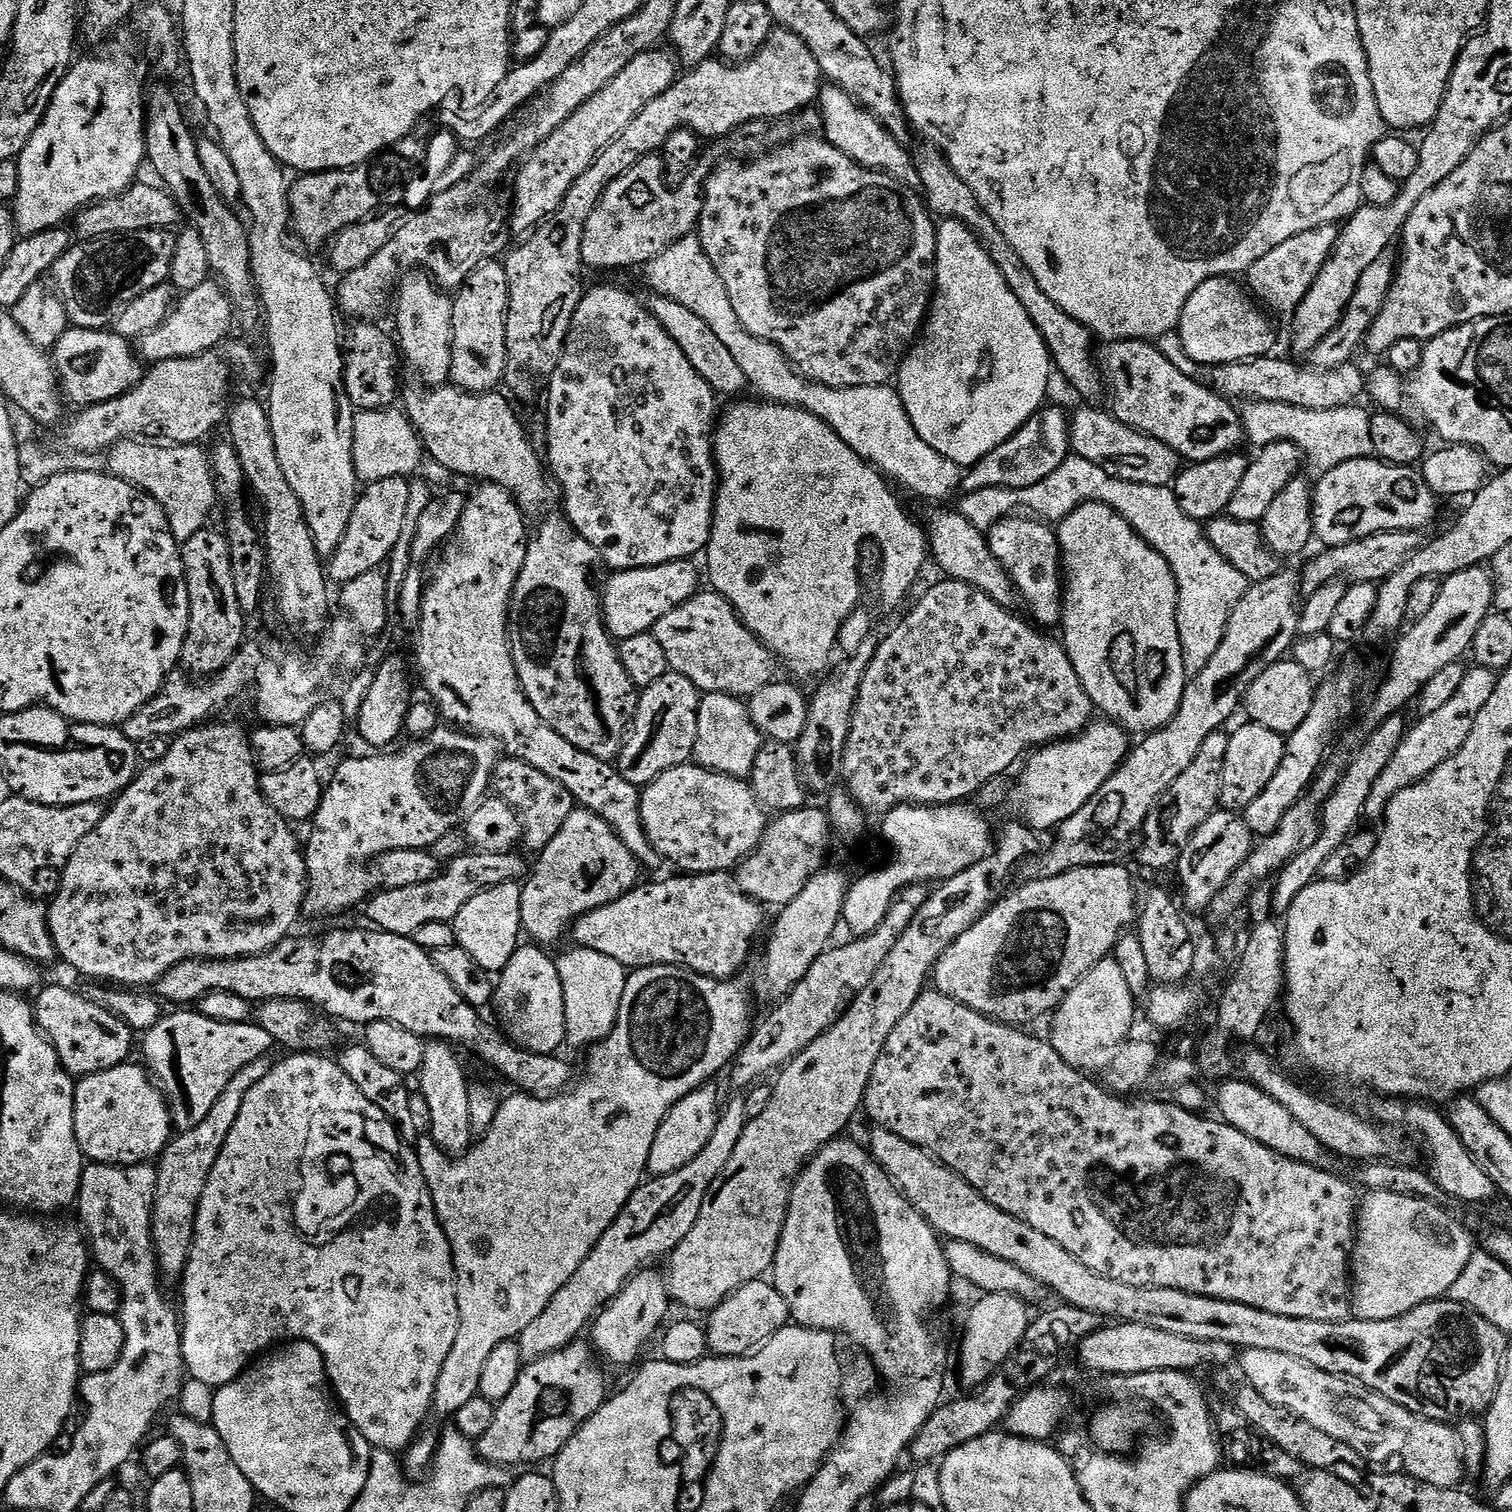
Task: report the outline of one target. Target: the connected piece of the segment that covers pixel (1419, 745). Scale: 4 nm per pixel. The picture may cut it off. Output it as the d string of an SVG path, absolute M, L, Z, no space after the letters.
M1469 670L1458 694L1454 694L1454 698L1446 702L1446 706L1434 710L1434 714L1420 716L1417 724L1405 731L1404 741L1400 743L1398 750L1394 750L1394 758L1390 758L1386 770L1382 770L1382 778L1378 778L1374 789L1375 795L1384 796L1383 798L1397 796L1402 790L1438 770L1438 766L1442 766L1446 758L1458 754L1458 750L1462 750L1462 746L1470 738L1470 730L1474 730L1474 722L1482 706L1490 702L1490 694L1496 681L1497 677L1489 671Z

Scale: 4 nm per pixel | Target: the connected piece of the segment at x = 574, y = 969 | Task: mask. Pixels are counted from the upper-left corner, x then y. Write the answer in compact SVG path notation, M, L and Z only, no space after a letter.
M575 946L569 948L569 952L555 957L558 976L561 978L562 997L565 999L565 1038L569 1045L587 1049L601 1040L607 1040L614 1030L630 972L614 962L614 958L598 954L598 950Z

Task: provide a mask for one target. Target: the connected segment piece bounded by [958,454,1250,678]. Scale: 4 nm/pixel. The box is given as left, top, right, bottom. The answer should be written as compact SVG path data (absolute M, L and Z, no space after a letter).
M1069 455L1058 470L1044 481L1029 488L1020 486L1008 488L984 488L981 492L972 492L964 496L958 504L958 510L970 526L987 533L999 520L1003 520L1017 510L1027 510L1033 517L1049 525L1059 525L1078 506L1083 504L1105 504L1110 506L1128 525L1134 529L1170 566L1176 579L1176 621L1178 638L1182 642L1182 662L1185 677L1202 674L1206 662L1214 658L1214 650L1228 629L1230 614L1234 606L1248 592L1250 581L1208 540L1207 531L1201 521L1190 518L1178 506L1178 498L1171 487L1146 486L1138 482L1122 482L1106 474L1092 462L1086 462L1081 456Z

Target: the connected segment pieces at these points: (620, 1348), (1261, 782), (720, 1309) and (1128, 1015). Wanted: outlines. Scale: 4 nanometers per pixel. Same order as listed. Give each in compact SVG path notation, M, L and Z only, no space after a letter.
M647 1267L635 1272L624 1283L620 1293L597 1314L590 1325L590 1336L592 1332L590 1344L595 1355L616 1368L631 1369L641 1359L640 1351L651 1342L652 1335L654 1340L669 1319L667 1318L668 1304L670 1305L668 1281L663 1271L652 1271L651 1267Z
M1244 722L1244 725L1228 737L1225 764L1222 766L1219 807L1226 812L1243 813L1245 808L1266 790L1270 778L1274 778L1278 765L1282 763L1285 737L1261 724Z
M764 1278L750 1282L727 1296L717 1308L707 1313L706 1320L708 1351L713 1357L747 1356L790 1324L786 1298L778 1294L775 1283Z
M1111 958L1095 964L1080 981L1062 998L1056 1011L1051 1013L1054 1050L1071 1068L1089 1070L1095 1064L1103 1065L1133 1034L1132 1023L1136 1020L1137 997L1126 986L1126 977Z

